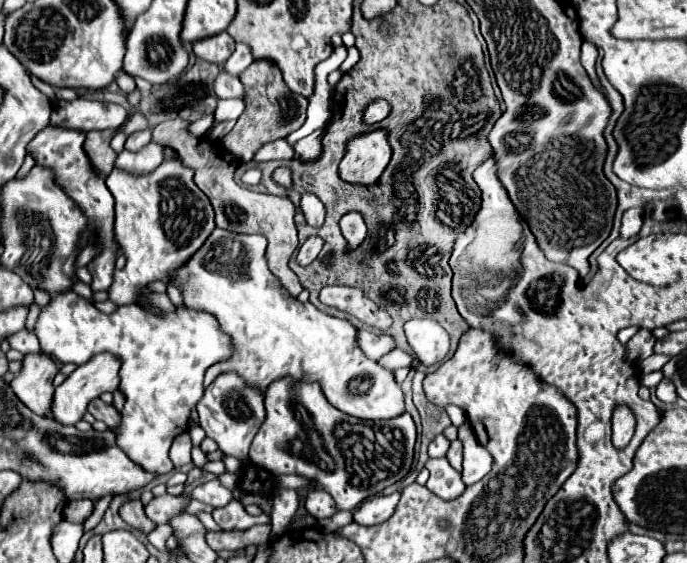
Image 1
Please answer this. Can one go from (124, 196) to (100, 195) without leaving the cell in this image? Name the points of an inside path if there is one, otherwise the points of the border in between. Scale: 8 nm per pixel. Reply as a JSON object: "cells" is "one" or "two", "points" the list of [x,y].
{"cells":"two","points":[[106,176],[107,187],[109,188],[109,191],[111,191],[114,197],[115,237],[117,238],[117,243],[119,243],[120,245],[121,253]]}

